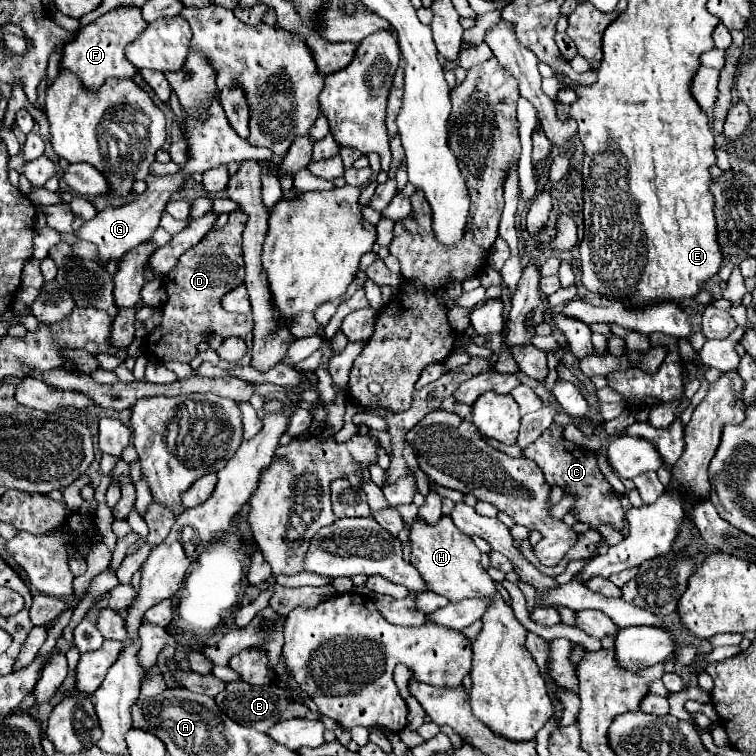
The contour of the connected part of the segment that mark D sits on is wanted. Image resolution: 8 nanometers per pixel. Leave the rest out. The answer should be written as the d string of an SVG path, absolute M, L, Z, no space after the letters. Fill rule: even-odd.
M231 211L229 219L221 231L209 231L205 235L205 239L201 239L201 243L197 243L195 247L185 251L181 255L177 267L173 267L173 271L169 271L169 275L165 279L165 289L167 289L169 299L163 305L163 323L147 337L147 351L151 351L155 359L159 359L163 363L165 361L189 363L195 355L209 359L205 351L211 347L211 363L217 367L223 367L223 369L233 369L235 367L233 363L221 361L215 353L215 349L223 343L223 339L227 339L231 335L245 339L247 347L251 351L251 347L253 347L253 319L241 317L235 313L225 313L225 309L219 307L219 301L227 291L233 291L233 287L239 287L245 283L245 263L243 263L243 253L241 253L241 231L245 227L245 221L247 221L247 215L243 211ZM205 331L213 331L215 337L211 337L211 341L209 341L209 337L205 337Z

